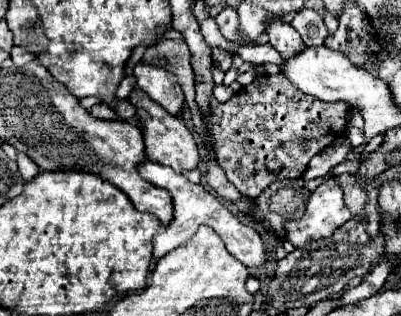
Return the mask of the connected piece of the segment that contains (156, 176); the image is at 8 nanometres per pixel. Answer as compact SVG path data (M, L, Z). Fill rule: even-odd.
M146 159L138 165L138 171L140 171L142 179L146 179L148 183L152 183L152 185L156 185L156 187L162 187L162 189L168 189L168 193L172 195L172 203L174 203L174 219L164 227L164 231L160 231L160 233L154 237L154 257L164 257L166 253L170 253L170 251L176 249L178 245L186 243L186 241L196 233L196 229L198 229L200 225L208 225L208 227L212 227L212 229L218 233L218 237L224 241L226 249L228 249L238 261L242 261L244 265L248 265L250 269L254 269L254 267L260 267L260 265L262 265L262 257L264 257L264 265L266 265L266 257L268 257L268 255L266 255L266 249L264 249L264 243L262 243L260 235L258 235L250 225L238 221L238 217L234 217L234 215L226 209L226 205L224 205L218 197L214 197L210 191L206 191L202 185L194 185L194 183L190 183L184 175L172 171L170 167L162 167L162 165L152 163L152 161L146 161ZM250 247L256 251L254 255L248 253Z

